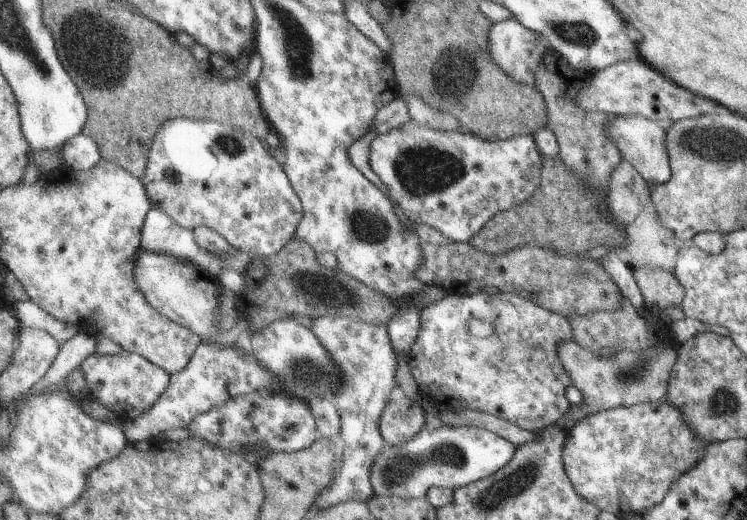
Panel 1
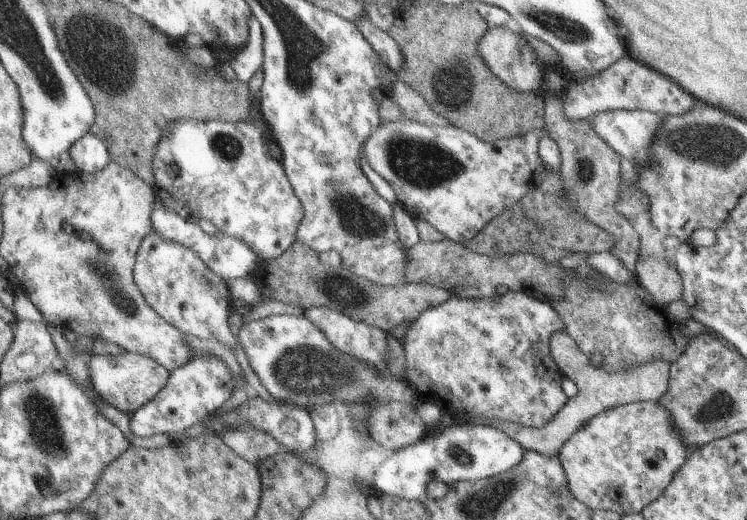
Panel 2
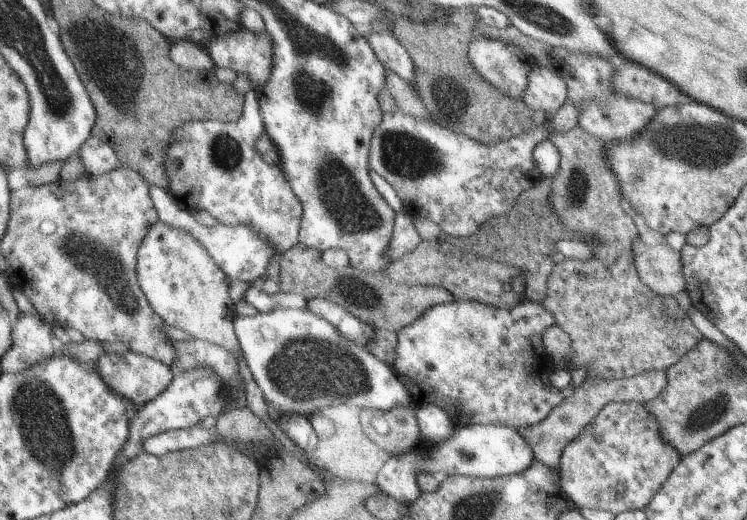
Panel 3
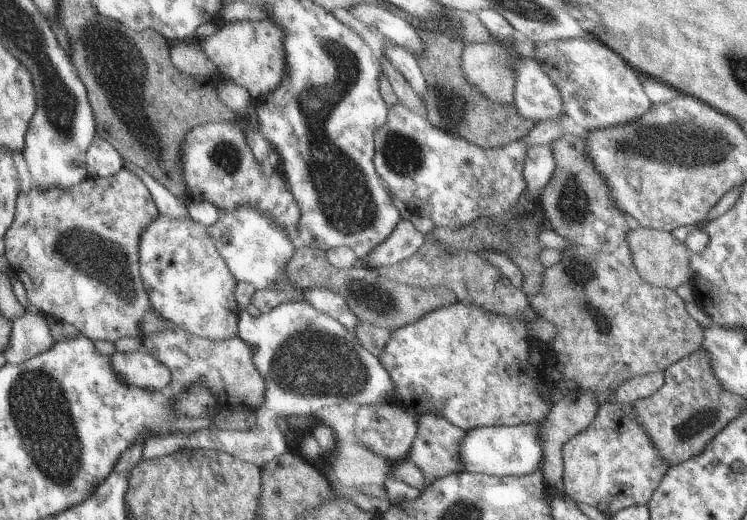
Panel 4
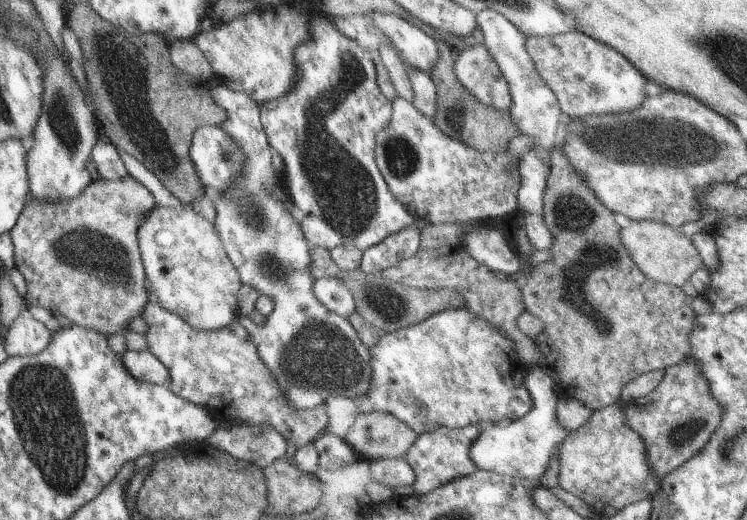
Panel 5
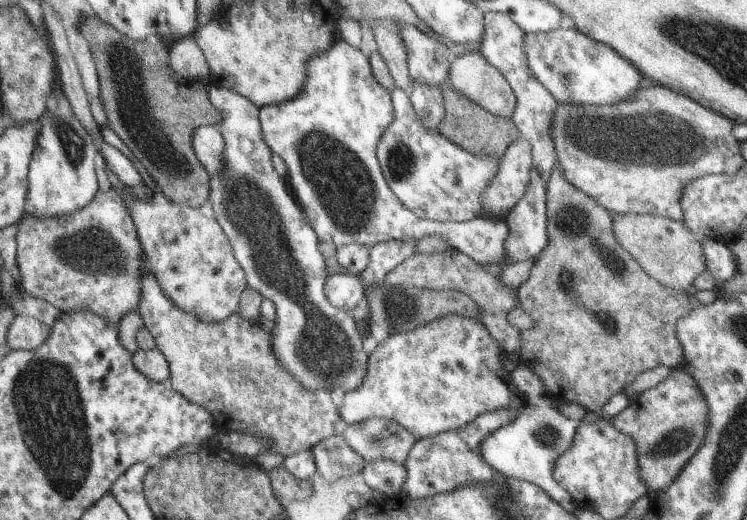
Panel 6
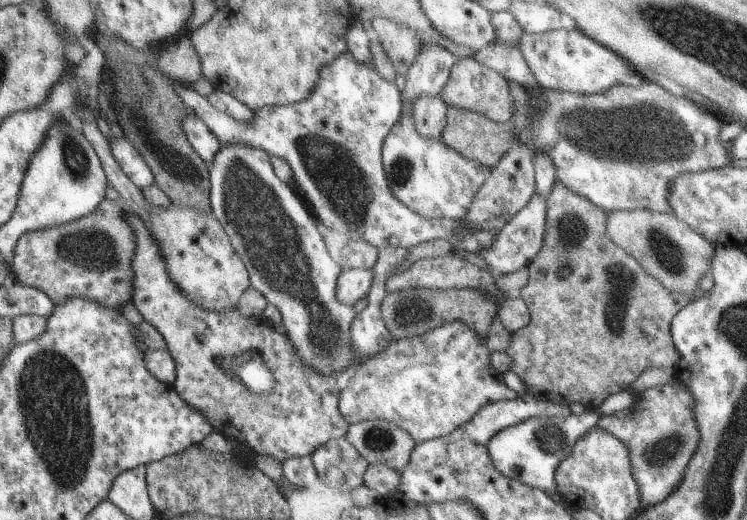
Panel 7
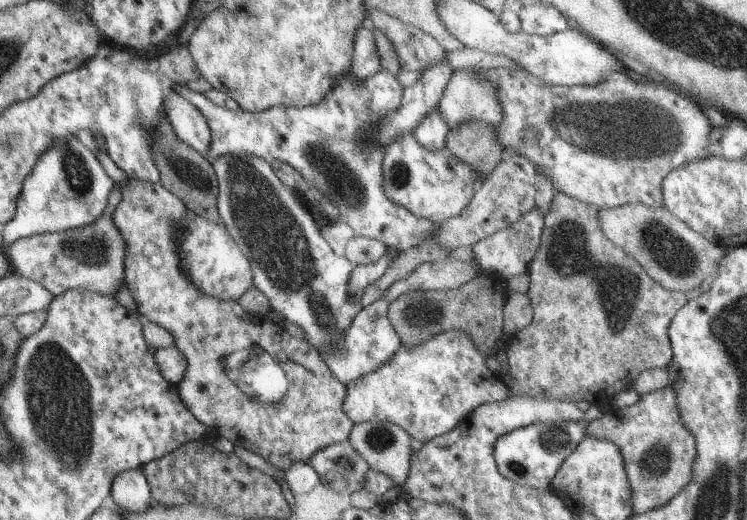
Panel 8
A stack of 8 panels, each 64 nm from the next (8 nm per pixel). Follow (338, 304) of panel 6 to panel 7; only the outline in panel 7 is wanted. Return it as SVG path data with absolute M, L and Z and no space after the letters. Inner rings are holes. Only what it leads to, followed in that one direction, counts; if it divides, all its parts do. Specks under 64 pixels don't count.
M346 267L345 271L338 276L336 298L341 304L354 307L354 304L369 292L372 278L374 278L374 268Z

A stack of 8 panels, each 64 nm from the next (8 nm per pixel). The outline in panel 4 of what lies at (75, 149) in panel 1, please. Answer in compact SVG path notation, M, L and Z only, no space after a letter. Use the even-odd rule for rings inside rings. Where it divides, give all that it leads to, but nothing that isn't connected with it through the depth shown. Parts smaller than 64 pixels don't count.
M100 135L86 152L85 166L90 177L110 178L125 167L125 162L123 154Z

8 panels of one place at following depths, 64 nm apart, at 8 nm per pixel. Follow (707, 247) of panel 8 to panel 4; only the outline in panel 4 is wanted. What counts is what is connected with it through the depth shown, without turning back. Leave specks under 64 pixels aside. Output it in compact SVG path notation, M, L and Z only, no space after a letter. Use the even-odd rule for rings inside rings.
M648 227L632 229L626 235L626 242L630 247L632 262L638 268L638 272L654 287L675 291L678 286L688 287L692 278L695 277L690 264L691 256L696 254L696 251L688 248L686 243L679 244L669 232Z

